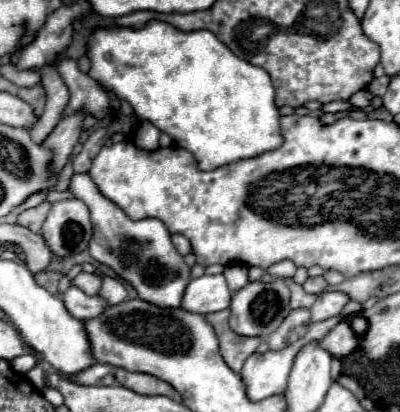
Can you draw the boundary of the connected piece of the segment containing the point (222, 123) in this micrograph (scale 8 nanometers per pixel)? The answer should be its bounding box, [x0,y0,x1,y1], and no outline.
[86,20,284,170]

